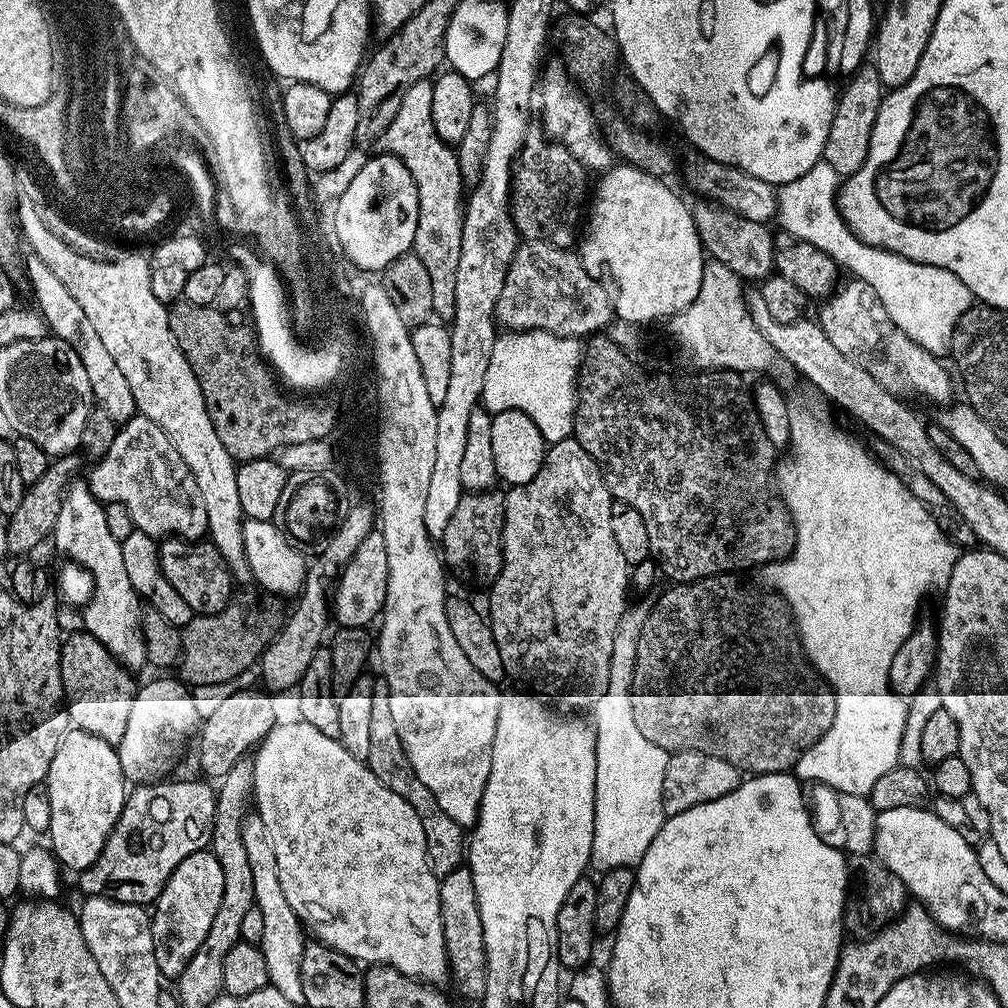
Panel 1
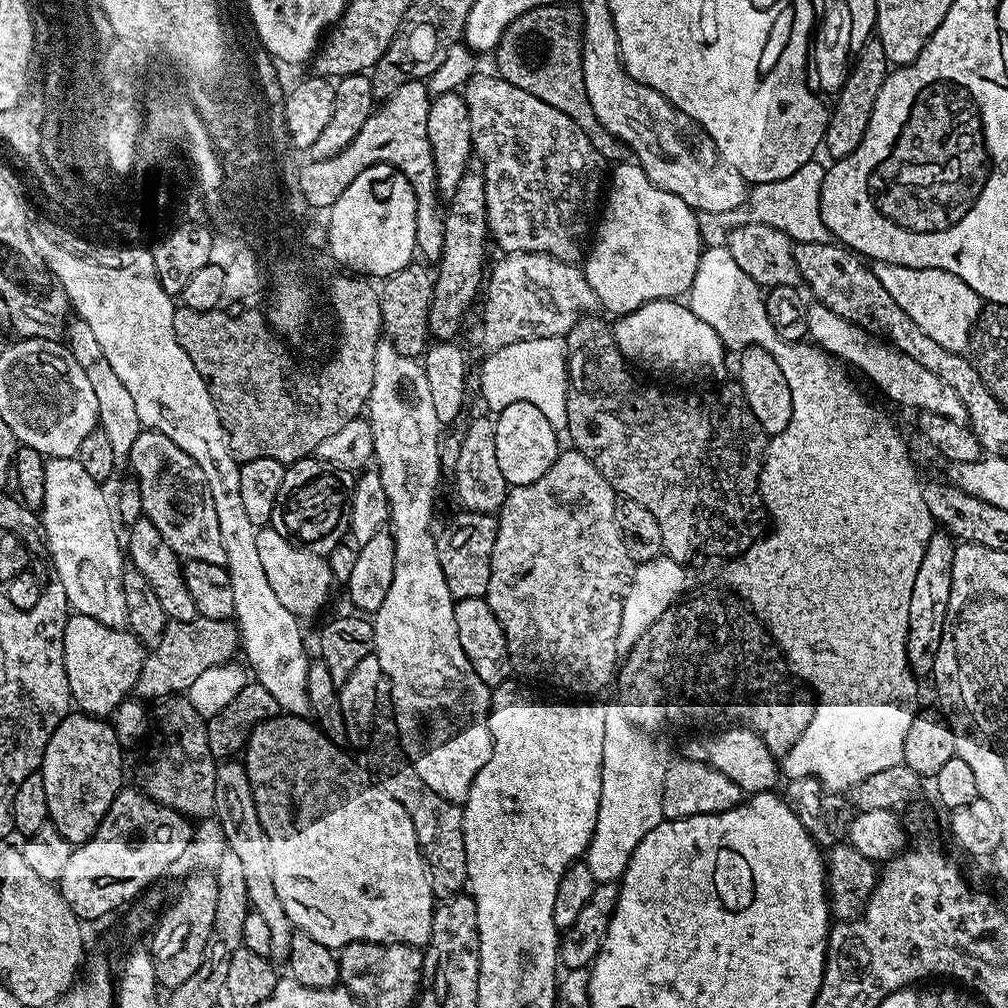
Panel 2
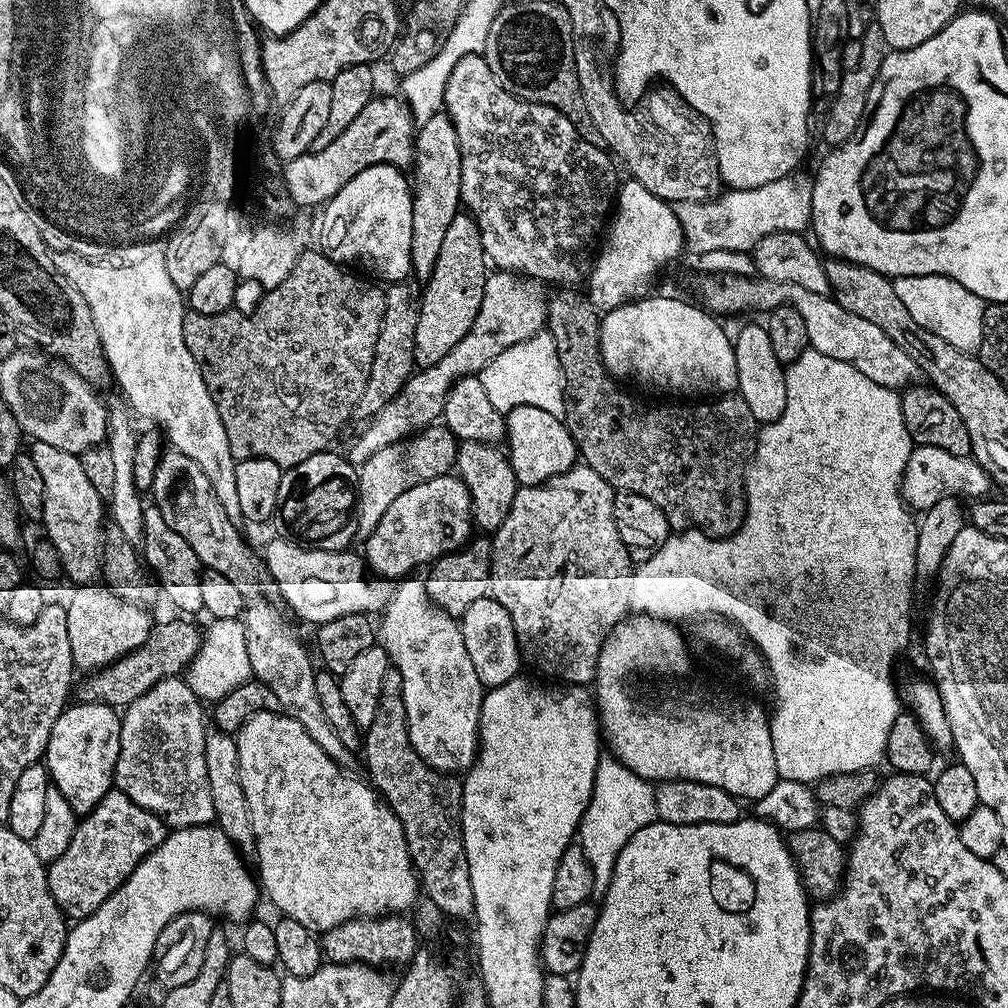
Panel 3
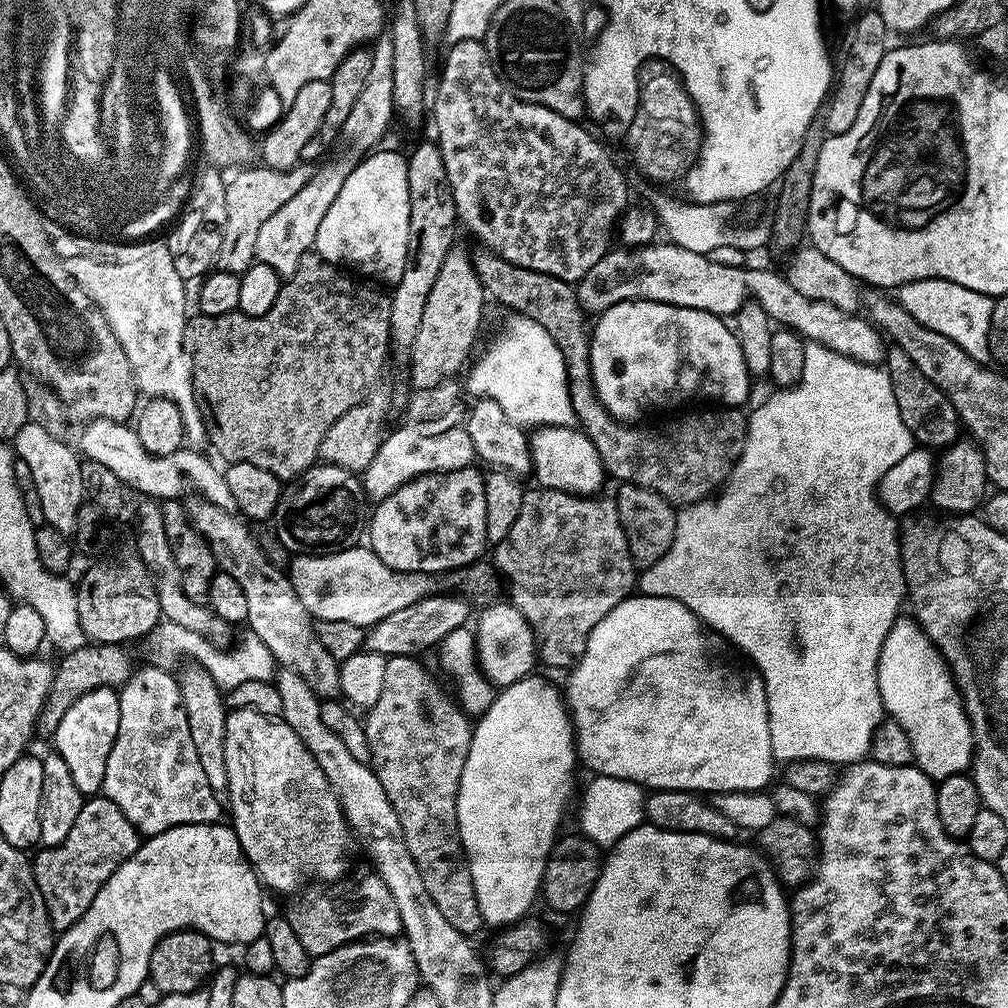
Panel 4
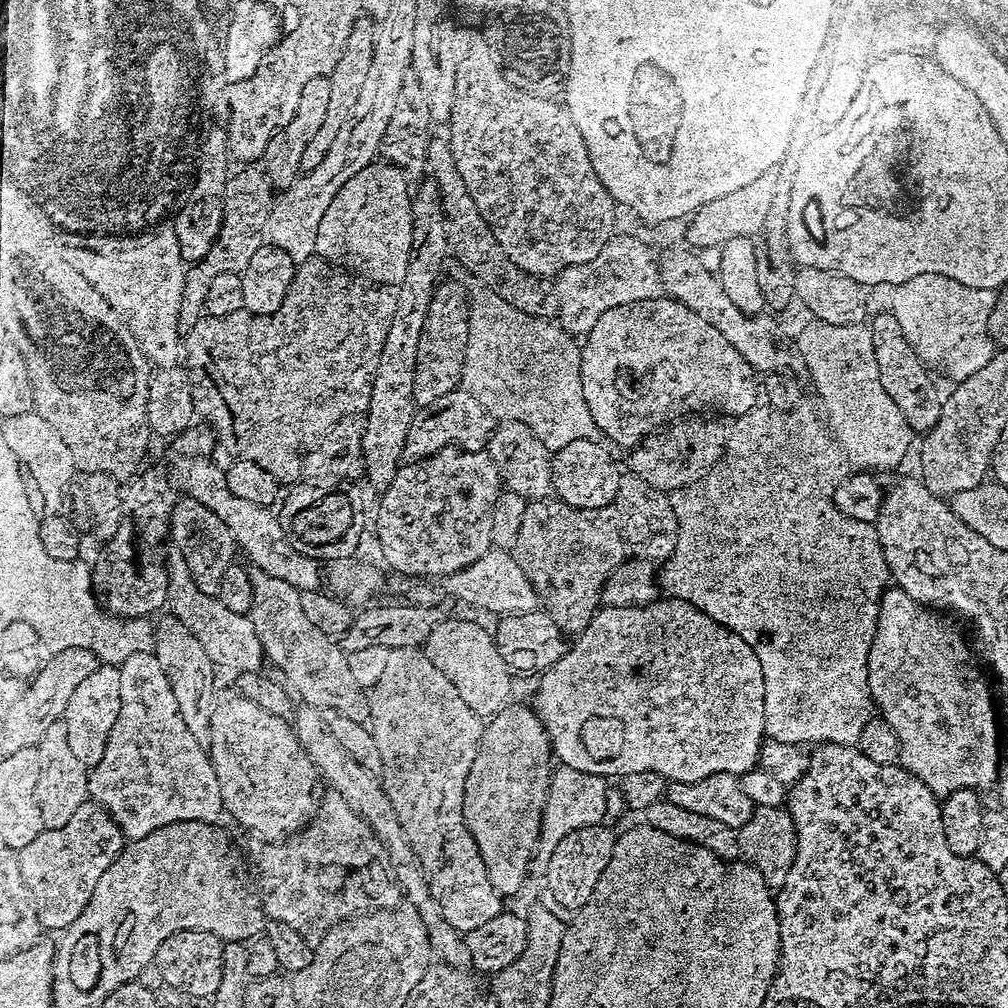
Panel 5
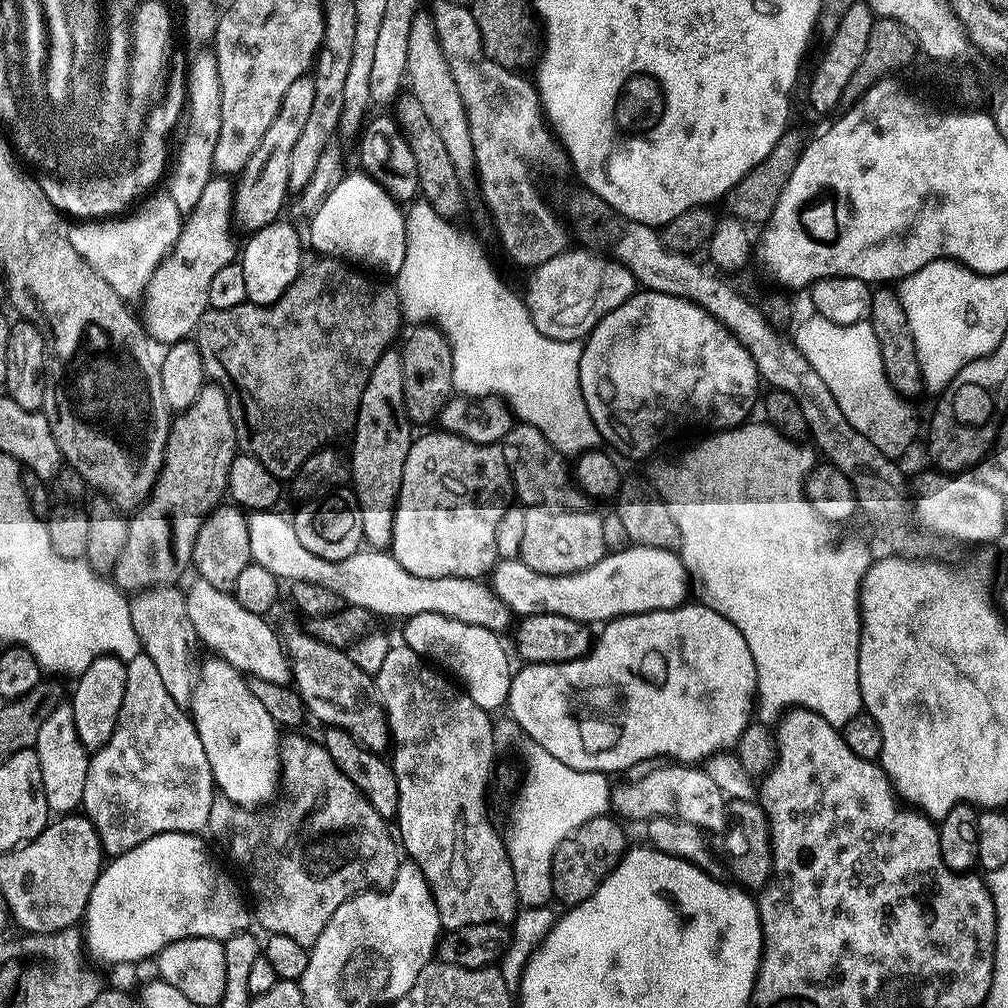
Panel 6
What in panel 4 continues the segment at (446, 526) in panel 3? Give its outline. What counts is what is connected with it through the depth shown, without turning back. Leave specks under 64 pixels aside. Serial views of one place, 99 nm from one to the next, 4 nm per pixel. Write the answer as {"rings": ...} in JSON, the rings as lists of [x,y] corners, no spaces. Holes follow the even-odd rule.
{"rings":[[[478,468],[419,476],[379,501],[366,524],[366,540],[372,552],[399,572],[439,574],[477,563],[484,548],[489,547],[485,473]]]}

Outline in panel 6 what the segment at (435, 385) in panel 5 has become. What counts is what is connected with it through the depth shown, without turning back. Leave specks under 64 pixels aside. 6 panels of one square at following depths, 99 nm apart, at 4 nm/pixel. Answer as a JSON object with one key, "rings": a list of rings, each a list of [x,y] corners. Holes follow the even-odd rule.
{"rings":[[[417,324],[411,329],[412,337],[399,349],[402,358],[402,390],[404,409],[413,425],[428,424],[437,419],[440,409],[453,395],[452,375],[454,358],[452,347],[443,332],[435,324]]]}

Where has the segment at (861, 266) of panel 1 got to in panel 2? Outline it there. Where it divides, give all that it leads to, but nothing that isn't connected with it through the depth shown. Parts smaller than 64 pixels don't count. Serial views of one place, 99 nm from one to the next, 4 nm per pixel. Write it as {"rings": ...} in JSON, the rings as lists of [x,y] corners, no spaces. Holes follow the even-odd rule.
{"rings":[[[816,158],[807,160],[801,168],[794,170],[794,174],[790,174],[790,178],[755,185],[749,191],[748,199],[744,201],[744,207],[739,208],[736,212],[699,213],[701,241],[708,246],[723,245],[732,229],[750,223],[774,226],[774,230],[782,230],[797,244],[829,243],[828,231],[820,217],[820,187],[824,181],[826,168],[823,163],[820,165],[818,161],[819,159]],[[879,262],[873,263],[871,270],[878,282],[882,282],[882,286],[886,288],[886,294],[890,294],[890,298],[894,298],[899,308],[927,336],[938,342],[938,346],[961,354],[969,351],[976,319],[982,311],[982,301],[977,292],[970,290],[970,286],[962,282],[962,278],[937,268],[907,268]]]}

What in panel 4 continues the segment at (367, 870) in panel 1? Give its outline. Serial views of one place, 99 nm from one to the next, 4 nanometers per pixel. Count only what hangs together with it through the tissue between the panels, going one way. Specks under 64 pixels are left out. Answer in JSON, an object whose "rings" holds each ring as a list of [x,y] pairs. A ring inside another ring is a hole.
{"rings":[[[244,710],[237,711],[226,730],[226,774],[228,791],[226,800],[232,803],[231,827],[238,834],[238,842],[246,854],[248,863],[256,872],[265,889],[276,892],[299,893],[307,880],[317,876],[320,880],[336,880],[348,868],[348,851],[352,848],[354,833],[348,826],[348,820],[340,809],[340,799],[333,792],[326,774],[318,762],[301,746],[297,736],[289,735],[288,744],[284,740],[275,740],[264,736],[257,744],[248,744],[248,716]]]}

